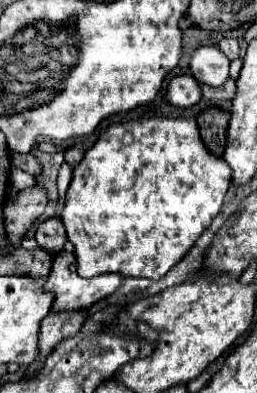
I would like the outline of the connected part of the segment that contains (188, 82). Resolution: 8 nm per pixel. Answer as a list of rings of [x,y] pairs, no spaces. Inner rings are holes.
[[[181,74],[175,76],[169,82],[169,90],[167,90],[167,100],[173,106],[179,108],[189,108],[193,104],[197,104],[201,100],[201,86],[193,80],[193,76],[189,74]]]

